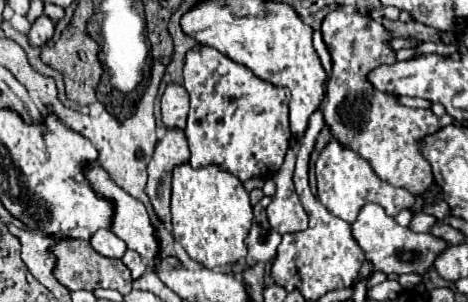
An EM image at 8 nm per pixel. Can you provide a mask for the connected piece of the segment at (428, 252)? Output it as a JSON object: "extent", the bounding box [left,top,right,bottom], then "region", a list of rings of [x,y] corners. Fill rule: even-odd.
{"extent":[353,204,447,274],"region":[[[365,204],[353,222],[353,238],[355,242],[363,248],[365,258],[375,264],[377,270],[385,274],[425,274],[431,266],[433,260],[441,250],[447,248],[447,242],[441,238],[435,238],[433,234],[417,234],[411,232],[409,228],[399,226],[391,216],[385,214],[385,210],[379,204]]]}

